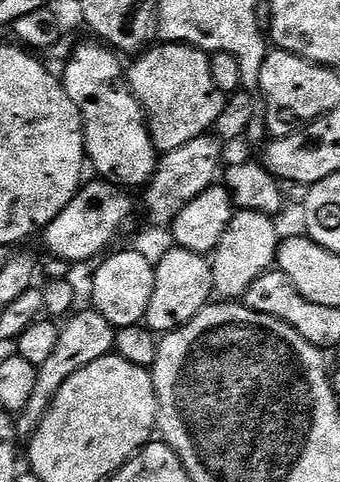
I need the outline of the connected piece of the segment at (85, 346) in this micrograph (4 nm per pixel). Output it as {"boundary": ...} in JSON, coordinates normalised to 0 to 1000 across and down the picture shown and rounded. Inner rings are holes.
{"boundary":[[[253,637],[244,649],[226,649],[221,647],[191,668],[194,676],[185,672],[174,680],[165,728],[153,728],[153,739],[112,759],[112,784],[106,803],[94,809],[94,828],[82,828],[82,844],[71,844],[47,865],[56,909],[76,911],[97,900],[147,849],[165,817],[188,803],[188,795],[200,795],[212,778],[224,778],[224,770],[259,761],[259,753],[282,753],[282,745],[326,739],[341,689],[335,676],[324,674],[318,662],[306,662],[306,654],[294,654],[274,637]]]}

